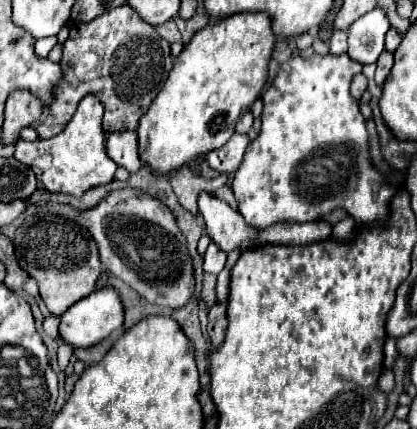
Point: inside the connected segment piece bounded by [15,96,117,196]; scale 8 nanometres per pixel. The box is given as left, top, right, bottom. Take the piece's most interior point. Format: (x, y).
(75, 160)

